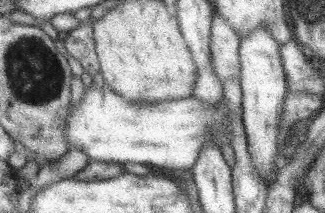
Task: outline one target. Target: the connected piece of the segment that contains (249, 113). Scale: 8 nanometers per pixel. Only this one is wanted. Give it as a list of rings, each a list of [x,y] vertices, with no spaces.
[[[258,28],[249,36],[241,38],[240,42],[240,85],[243,93],[242,121],[246,136],[247,152],[251,157],[256,172],[269,185],[268,176],[274,168],[278,157],[280,120],[282,117],[284,100],[288,93],[286,76],[283,68],[281,44],[272,38],[268,28]]]

